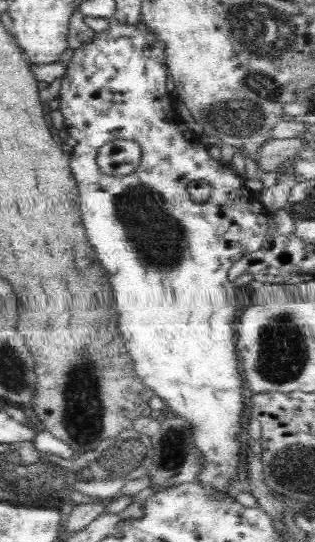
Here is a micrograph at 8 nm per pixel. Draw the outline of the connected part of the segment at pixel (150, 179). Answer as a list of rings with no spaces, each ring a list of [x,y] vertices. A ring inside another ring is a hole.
[[[109,20],[107,29],[95,32],[93,39],[89,43],[83,43],[74,49],[73,56],[66,61],[65,69],[61,77],[61,86],[58,92],[59,111],[63,116],[63,129],[69,136],[73,137],[77,144],[70,153],[70,166],[77,187],[79,189],[79,211],[83,215],[83,227],[89,235],[89,243],[93,245],[97,253],[97,261],[105,267],[109,273],[109,283],[113,287],[115,295],[115,311],[119,313],[119,331],[123,335],[123,342],[130,359],[134,362],[134,369],[141,377],[143,383],[149,387],[158,398],[165,399],[169,409],[177,416],[187,420],[189,425],[193,424],[195,430],[195,444],[206,458],[206,467],[199,473],[199,483],[206,491],[227,491],[225,481],[233,479],[235,467],[239,465],[239,443],[237,443],[237,433],[241,427],[241,411],[243,411],[243,401],[241,401],[241,377],[237,371],[239,365],[237,347],[235,347],[236,327],[235,314],[237,313],[235,300],[234,282],[229,280],[229,269],[233,267],[242,257],[252,254],[263,247],[266,232],[269,231],[269,218],[266,216],[269,211],[258,199],[257,186],[250,185],[242,180],[240,176],[229,166],[225,166],[221,161],[209,155],[208,145],[202,144],[201,137],[193,134],[190,127],[182,121],[176,108],[176,96],[169,92],[167,84],[169,68],[166,65],[164,43],[146,27],[145,22],[139,21],[132,24],[125,24],[119,20]],[[110,139],[133,140],[141,146],[142,159],[139,167],[131,175],[123,175],[119,178],[107,178],[97,167],[94,157],[98,147]],[[193,180],[207,181],[213,187],[210,198],[204,203],[195,203],[189,198],[185,190],[187,183]]]

